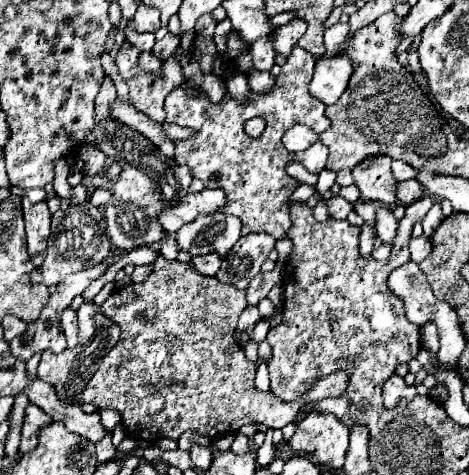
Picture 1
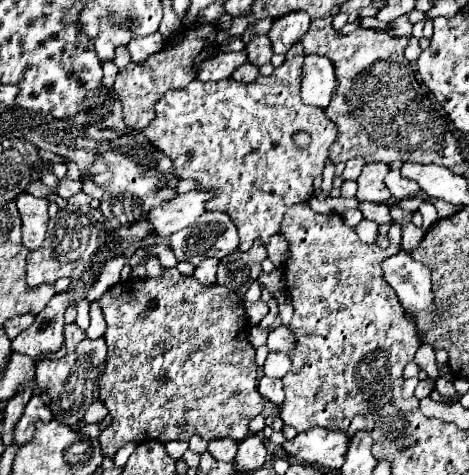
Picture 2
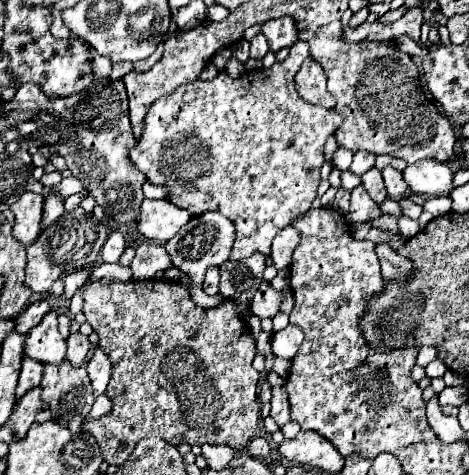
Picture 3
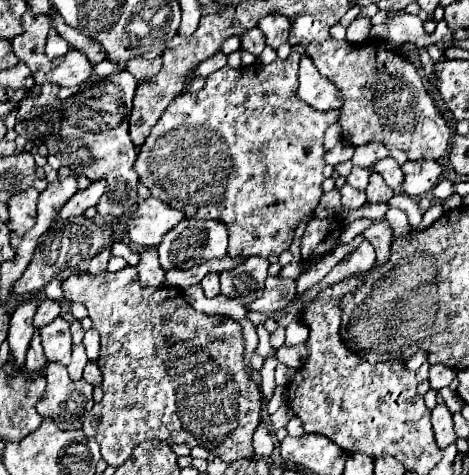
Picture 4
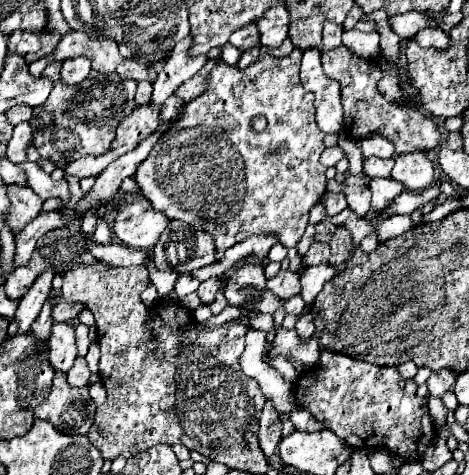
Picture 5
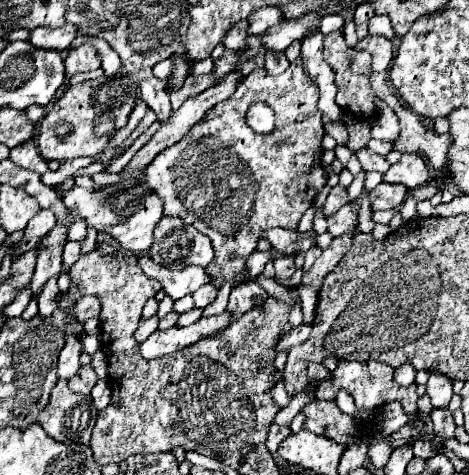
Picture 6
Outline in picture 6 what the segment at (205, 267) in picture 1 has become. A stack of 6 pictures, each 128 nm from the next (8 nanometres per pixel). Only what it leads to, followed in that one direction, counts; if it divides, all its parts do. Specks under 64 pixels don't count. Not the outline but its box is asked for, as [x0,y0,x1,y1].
[192,284,216,310]

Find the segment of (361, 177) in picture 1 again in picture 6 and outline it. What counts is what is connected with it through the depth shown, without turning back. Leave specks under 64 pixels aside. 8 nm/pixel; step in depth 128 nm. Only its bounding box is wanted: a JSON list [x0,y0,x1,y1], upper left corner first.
[370,182,408,210]

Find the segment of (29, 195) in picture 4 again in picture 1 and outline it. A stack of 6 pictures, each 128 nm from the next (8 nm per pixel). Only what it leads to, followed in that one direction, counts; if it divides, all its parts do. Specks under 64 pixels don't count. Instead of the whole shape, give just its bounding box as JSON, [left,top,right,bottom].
[22,198,50,266]

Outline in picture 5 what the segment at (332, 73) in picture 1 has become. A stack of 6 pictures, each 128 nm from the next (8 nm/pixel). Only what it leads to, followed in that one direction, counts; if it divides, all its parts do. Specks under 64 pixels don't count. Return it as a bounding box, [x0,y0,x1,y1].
[300,48,344,134]

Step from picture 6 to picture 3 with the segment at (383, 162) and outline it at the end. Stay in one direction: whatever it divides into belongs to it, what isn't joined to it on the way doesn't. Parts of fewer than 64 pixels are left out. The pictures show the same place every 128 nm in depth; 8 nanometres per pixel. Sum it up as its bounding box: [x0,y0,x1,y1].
[382,166,408,200]

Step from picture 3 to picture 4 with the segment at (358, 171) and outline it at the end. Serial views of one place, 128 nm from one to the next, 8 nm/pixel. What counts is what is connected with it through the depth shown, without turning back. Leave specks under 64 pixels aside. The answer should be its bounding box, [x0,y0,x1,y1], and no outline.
[352,142,390,168]

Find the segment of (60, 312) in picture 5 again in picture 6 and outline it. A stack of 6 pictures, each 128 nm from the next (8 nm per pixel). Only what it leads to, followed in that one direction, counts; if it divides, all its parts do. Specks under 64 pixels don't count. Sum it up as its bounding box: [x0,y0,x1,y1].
[74,296,100,322]

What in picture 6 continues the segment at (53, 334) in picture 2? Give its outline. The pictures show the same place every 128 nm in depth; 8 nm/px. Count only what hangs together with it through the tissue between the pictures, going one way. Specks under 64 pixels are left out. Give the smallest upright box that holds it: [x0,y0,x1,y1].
[58,334,80,380]

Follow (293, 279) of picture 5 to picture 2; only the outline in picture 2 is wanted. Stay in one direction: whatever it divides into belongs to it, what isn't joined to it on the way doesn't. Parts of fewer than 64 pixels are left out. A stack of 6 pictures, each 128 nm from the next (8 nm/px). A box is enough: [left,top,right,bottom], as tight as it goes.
[246,300,268,326]

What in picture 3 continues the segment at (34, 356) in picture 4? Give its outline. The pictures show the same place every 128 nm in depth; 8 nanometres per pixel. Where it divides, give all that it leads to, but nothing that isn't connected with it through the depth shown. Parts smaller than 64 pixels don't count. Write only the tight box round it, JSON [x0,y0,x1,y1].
[16,358,44,398]

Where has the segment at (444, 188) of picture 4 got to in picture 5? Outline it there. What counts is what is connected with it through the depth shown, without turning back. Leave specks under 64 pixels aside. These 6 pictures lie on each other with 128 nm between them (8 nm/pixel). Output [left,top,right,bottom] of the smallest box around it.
[380,186,440,218]

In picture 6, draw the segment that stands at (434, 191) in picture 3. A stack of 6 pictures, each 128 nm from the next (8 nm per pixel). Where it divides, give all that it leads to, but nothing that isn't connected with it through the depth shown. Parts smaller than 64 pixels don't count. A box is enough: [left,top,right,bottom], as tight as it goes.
[382,154,430,190]

